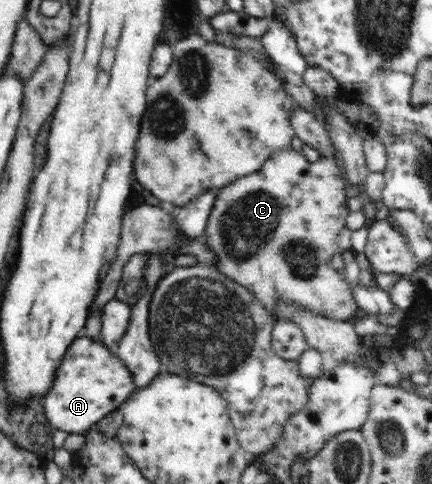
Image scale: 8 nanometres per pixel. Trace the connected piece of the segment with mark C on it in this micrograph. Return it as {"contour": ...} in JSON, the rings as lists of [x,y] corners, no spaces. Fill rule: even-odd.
{"contour":[[[291,146],[275,152],[255,174],[245,175],[217,190],[204,235],[206,245],[218,260],[214,266],[221,274],[248,288],[271,315],[279,300],[290,300],[315,315],[335,321],[351,322],[358,305],[347,283],[345,262],[339,250],[339,232],[350,213],[345,189],[344,168],[336,157],[309,162]]]}

